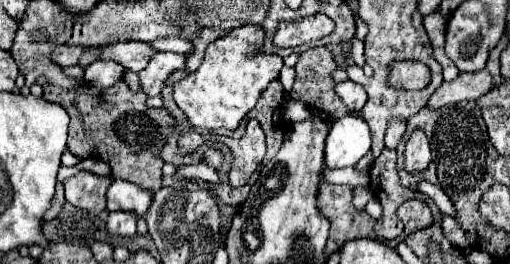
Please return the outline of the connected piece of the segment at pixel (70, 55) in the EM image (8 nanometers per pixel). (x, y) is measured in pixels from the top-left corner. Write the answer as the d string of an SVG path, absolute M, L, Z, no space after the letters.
M63 44L51 52L51 62L59 64L59 66L75 66L79 62L81 52L83 52L81 46L65 46Z

